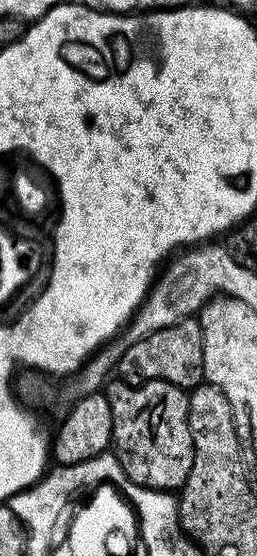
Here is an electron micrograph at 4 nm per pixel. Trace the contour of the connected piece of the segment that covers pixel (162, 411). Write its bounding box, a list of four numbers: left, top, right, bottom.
[104,379,193,490]

